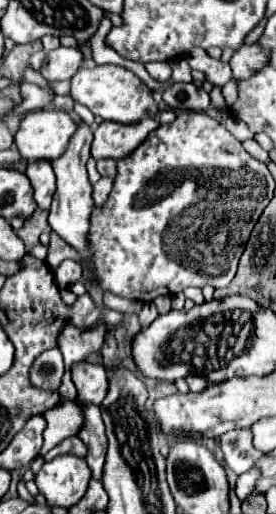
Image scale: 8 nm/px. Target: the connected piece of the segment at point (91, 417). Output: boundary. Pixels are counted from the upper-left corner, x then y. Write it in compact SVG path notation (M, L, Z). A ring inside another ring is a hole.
M84 405L84 417L86 417L86 425L80 429L78 437L86 443L88 447L88 455L86 455L86 463L92 469L92 479L102 479L102 471L104 471L104 457L106 457L106 435L104 435L104 421L100 417L100 409L94 405Z

